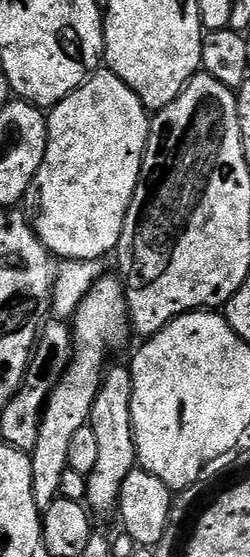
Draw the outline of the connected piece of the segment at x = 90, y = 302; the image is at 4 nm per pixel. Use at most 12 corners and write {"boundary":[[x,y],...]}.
{"boundary":[[115,275],[70,321],[72,362],[48,395],[30,455],[34,502],[60,495],[70,441],[89,423],[109,363],[130,337]]}

